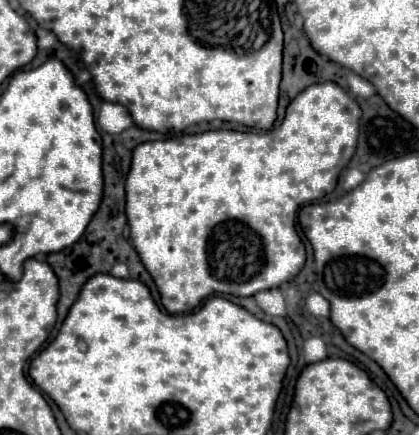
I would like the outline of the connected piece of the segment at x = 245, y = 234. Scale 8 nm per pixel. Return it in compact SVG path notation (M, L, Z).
M322 82L322 84L312 84L304 92L300 92L288 106L284 122L276 130L268 132L236 132L236 130L208 130L202 134L181 134L158 140L158 142L144 142L134 148L132 156L132 166L126 178L126 216L130 224L130 238L134 248L138 250L146 270L154 278L162 304L170 314L182 314L182 312L192 312L196 306L200 306L208 296L212 294L230 294L230 296L254 296L256 292L276 288L290 278L294 278L306 262L306 248L296 232L296 212L300 210L302 204L314 202L330 194L336 184L340 172L348 166L356 152L358 144L358 120L360 120L360 106L346 90L342 90L336 82Z

